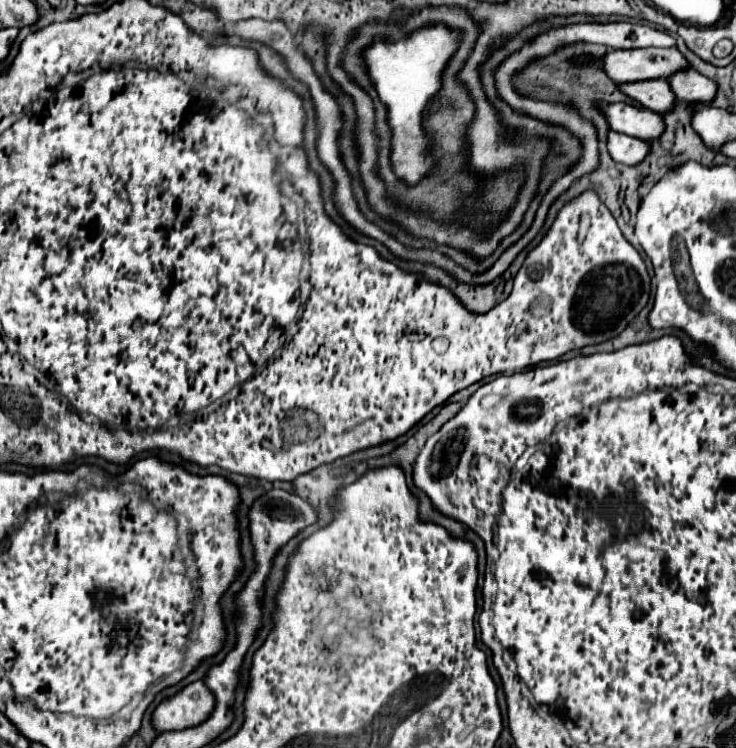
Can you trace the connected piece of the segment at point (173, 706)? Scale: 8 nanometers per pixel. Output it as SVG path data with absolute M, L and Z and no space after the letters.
M197 680L187 684L177 694L165 698L153 712L151 722L157 732L183 730L201 724L213 710L215 698L207 686Z

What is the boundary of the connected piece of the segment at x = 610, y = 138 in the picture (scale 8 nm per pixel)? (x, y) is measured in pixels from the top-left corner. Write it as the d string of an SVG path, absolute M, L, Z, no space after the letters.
M611 130L607 134L607 150L615 162L633 166L645 158L649 144L639 138L629 138L627 134L617 134Z

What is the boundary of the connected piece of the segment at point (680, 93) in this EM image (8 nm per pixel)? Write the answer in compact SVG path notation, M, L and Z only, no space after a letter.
M693 68L681 70L681 74L673 74L673 78L665 80L669 82L675 98L681 102L711 102L717 92L717 84Z

